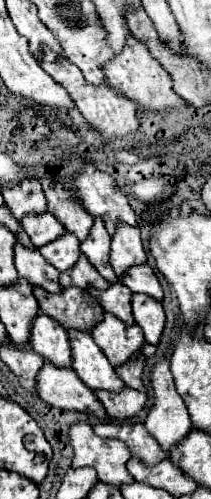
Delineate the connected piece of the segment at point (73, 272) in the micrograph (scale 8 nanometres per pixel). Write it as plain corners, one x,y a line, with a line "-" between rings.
81,255
77,265
73,265
73,269
65,271
59,277
59,281
61,281
61,287
79,287
83,291
87,291
89,287
95,287
99,291
109,287
109,283
97,273
97,269
89,263
89,259
85,255

